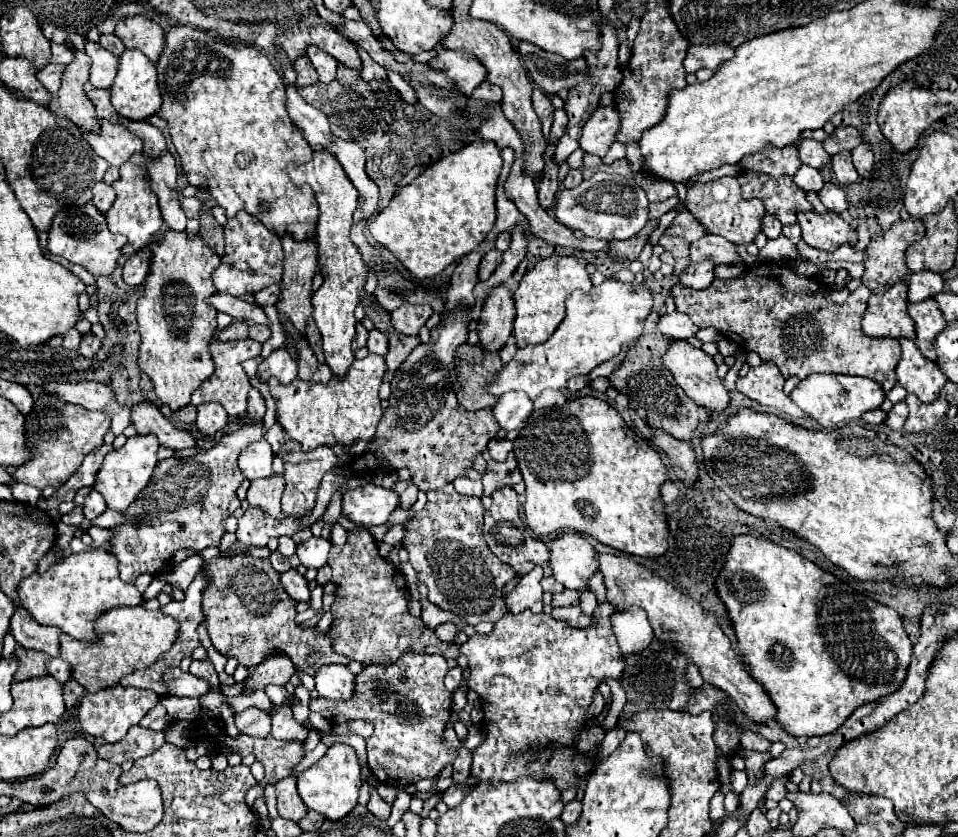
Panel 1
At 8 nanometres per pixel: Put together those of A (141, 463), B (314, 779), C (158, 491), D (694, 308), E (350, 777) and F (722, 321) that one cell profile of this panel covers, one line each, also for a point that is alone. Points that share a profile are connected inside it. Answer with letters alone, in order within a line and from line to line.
A
B E
C
D F

